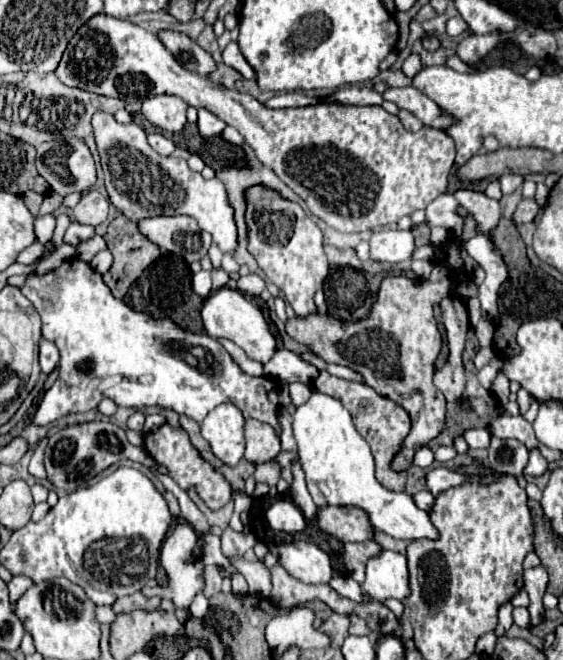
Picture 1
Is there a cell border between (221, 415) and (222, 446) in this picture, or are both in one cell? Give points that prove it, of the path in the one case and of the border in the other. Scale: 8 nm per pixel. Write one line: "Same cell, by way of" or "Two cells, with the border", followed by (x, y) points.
Same cell, by way of (225, 444)

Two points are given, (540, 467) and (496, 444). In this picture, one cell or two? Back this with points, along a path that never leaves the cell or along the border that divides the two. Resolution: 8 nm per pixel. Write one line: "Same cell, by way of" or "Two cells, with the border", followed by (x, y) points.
Two cells, with the border (522, 475), (524, 473), (525, 467), (527, 467), (529, 462), (530, 450)

